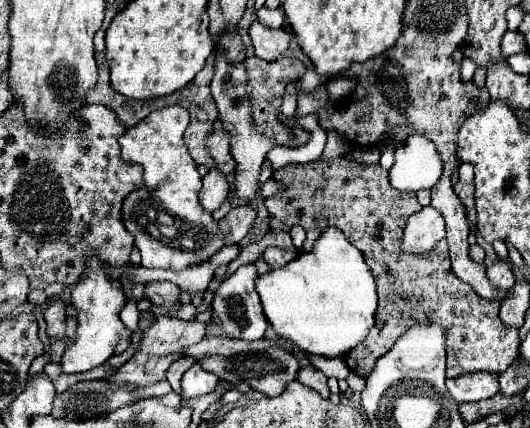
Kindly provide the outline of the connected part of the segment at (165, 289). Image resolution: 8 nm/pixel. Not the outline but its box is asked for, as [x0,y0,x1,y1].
[145,282,179,308]

